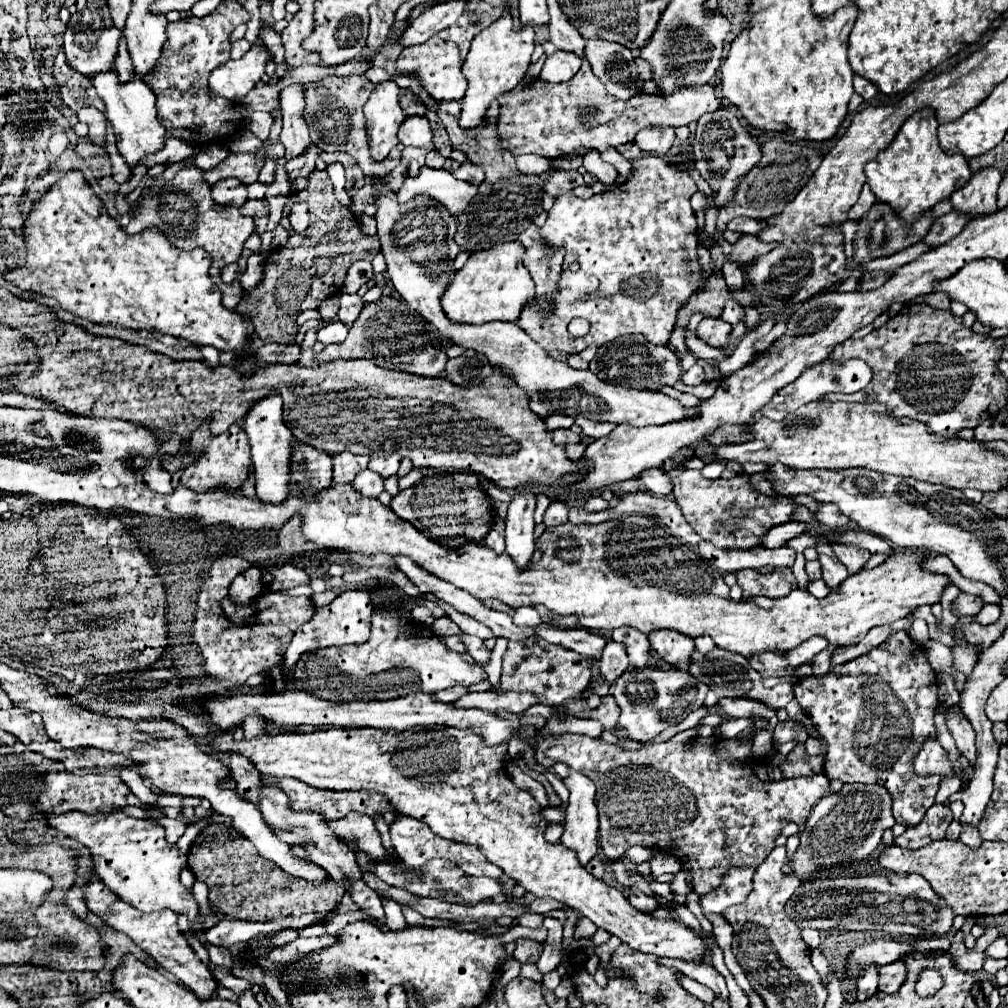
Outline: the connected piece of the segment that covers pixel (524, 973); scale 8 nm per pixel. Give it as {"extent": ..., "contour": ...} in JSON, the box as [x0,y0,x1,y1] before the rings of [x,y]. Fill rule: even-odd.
{"extent":[520,963,542,985],"contour":[[[524,963],[522,965],[522,971],[520,971],[520,977],[532,979],[532,981],[536,981],[536,983],[542,985],[542,973],[538,971],[538,967],[534,963]]]}

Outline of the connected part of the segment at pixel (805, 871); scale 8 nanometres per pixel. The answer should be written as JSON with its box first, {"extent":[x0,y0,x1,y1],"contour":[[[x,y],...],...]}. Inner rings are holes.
{"extent":[792,783,894,877],"contour":[[[846,783],[838,793],[830,793],[830,797],[822,797],[818,805],[812,809],[810,819],[804,825],[802,841],[792,857],[794,875],[810,877],[828,867],[858,863],[866,859],[882,841],[882,833],[894,827],[892,817],[892,797],[884,785],[860,785]]]}

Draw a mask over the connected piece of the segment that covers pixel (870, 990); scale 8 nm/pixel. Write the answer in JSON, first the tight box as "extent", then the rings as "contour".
{"extent":[856,965,878,1001],"contour":[[[868,965],[860,975],[856,983],[856,1001],[866,1001],[878,991],[878,967]]]}

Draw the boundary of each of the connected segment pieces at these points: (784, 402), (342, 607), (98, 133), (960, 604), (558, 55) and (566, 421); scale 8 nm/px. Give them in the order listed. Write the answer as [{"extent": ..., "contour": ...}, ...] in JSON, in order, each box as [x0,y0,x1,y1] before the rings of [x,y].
[{"extent":[762,359,872,421],"contour":[[[848,359],[842,363],[836,361],[822,361],[812,365],[812,369],[806,369],[792,385],[786,385],[784,389],[780,389],[780,393],[776,393],[776,397],[772,397],[772,401],[768,401],[768,405],[764,405],[762,415],[772,419],[772,421],[782,421],[788,413],[794,413],[798,407],[810,403],[810,401],[818,401],[820,397],[824,397],[826,393],[856,393],[860,389],[864,389],[872,379],[872,369],[868,369],[868,365],[860,359]]]},{"extent":[284,591,372,669],"contour":[[[346,591],[346,593],[338,595],[330,605],[318,607],[312,621],[304,623],[296,631],[288,651],[284,655],[284,669],[292,669],[304,653],[310,653],[310,651],[316,651],[316,649],[324,649],[324,647],[332,647],[332,645],[340,647],[340,645],[368,641],[370,617],[372,617],[372,601],[370,601],[368,591]]]},{"extent":[76,107,106,147],"contour":[[[84,107],[76,115],[78,115],[78,121],[82,121],[90,127],[88,137],[92,139],[92,143],[104,147],[104,135],[106,135],[106,117],[104,117],[104,113],[100,113],[94,107]]]},{"extent":[954,593,984,615],"contour":[[[960,593],[958,599],[954,601],[954,607],[960,609],[960,615],[978,615],[980,609],[984,607],[984,601],[980,595],[966,595],[966,593]]]},{"extent":[540,51,582,83],"contour":[[[556,51],[556,53],[546,57],[546,63],[544,63],[542,73],[540,73],[540,79],[548,81],[548,83],[570,81],[570,77],[574,77],[576,71],[580,69],[580,63],[582,63],[582,59],[576,57],[574,53]]]},{"extent":[544,415,574,431],"contour":[[[552,415],[552,417],[548,417],[548,419],[544,419],[544,423],[546,423],[546,427],[550,429],[550,431],[554,431],[554,429],[560,429],[560,427],[572,427],[574,425],[574,419],[572,417],[566,417],[566,415]]]}]

